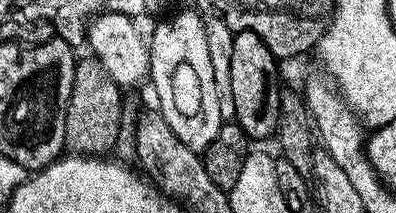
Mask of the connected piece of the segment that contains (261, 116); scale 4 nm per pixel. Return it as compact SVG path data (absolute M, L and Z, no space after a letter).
M249 30L234 33L234 53L230 56L230 80L226 83L234 100L234 122L241 126L249 139L268 138L277 133L280 114L282 81L278 59L266 48L262 36Z

